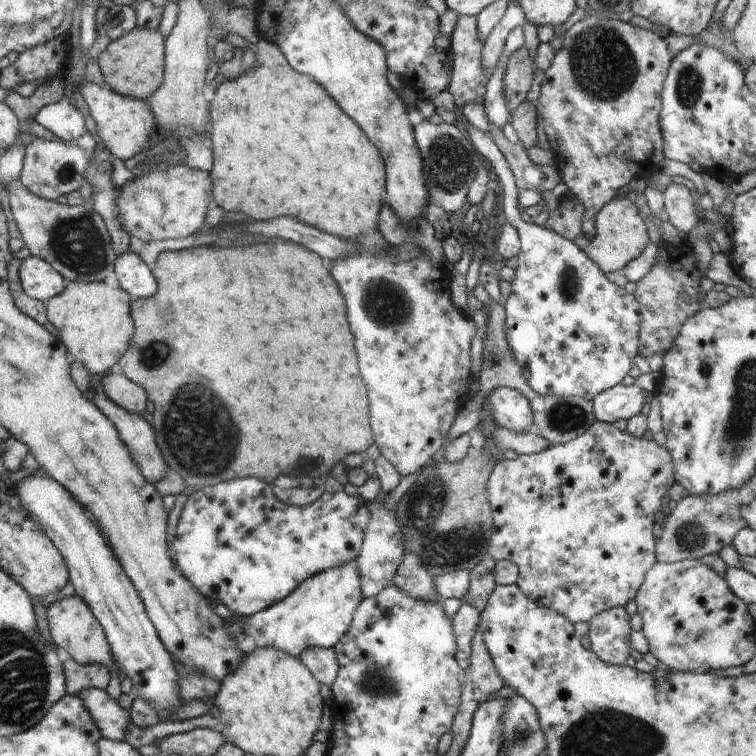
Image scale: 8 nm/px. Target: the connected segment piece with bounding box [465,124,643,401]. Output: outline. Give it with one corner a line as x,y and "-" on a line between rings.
468,124
465,131
473,143
474,149
483,161
494,169
500,179
498,191
504,192
502,208
506,221
516,228
521,243
516,256
516,278
512,280
510,296
504,299
505,310
504,334
512,358
516,360
524,382
541,396
582,397
593,401
600,392
616,387
618,382
630,372
634,358
638,354
638,330
642,330
642,306
630,296
624,287
616,286
606,280
602,270
578,245
559,236
551,229
537,226
535,223
522,220
518,212
519,188
515,184
514,175
504,154
492,141
489,134

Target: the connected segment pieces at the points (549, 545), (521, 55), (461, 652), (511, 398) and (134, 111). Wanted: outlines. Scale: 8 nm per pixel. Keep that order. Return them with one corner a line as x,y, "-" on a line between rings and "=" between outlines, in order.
595,421
592,426
581,436
568,443
549,445
546,450
530,455
519,455
514,460
502,458
495,462
490,483
488,484
488,500
491,504
494,517
494,531
491,543
488,544
488,552
495,561
510,560
518,566
519,576
515,585
536,605
542,605
553,612
562,614
572,624
589,622
600,612
610,608
626,606
635,599
639,589
644,583
644,574
647,574
656,564
657,556
654,556
654,514
660,510
660,502
664,494
668,494
668,488
674,482
674,468
672,468
671,452
664,446
659,446
654,440
636,438
628,432
619,430
614,424
=
525,47
516,50
508,58
506,72
504,72
504,97
511,116
520,104
527,101
535,72
532,52
=
465,600
452,620
452,632
456,637
455,660
463,670
470,666
470,654
472,654
472,638
476,634
476,628
480,623
480,613
=
497,387
488,396
485,406
490,408
490,414
498,427
508,428
510,432
529,432
533,431
533,415
530,409
530,402
519,389
513,387
=
85,82
82,85
82,96
90,107
90,116
96,122
97,134
114,158
123,162
142,152
144,144
150,140
154,130
154,120
150,108
142,100
101,88
98,84

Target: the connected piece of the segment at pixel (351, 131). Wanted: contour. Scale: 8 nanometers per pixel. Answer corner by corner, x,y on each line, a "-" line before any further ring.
261,37
256,44
254,55
256,55
258,66
252,67
236,80
225,80
224,83
215,85
215,94
211,96
212,125
210,125
209,144
211,147
214,146
214,158
209,175
214,180
216,206
223,208
227,214
229,212
242,212
252,221
264,222
270,220
270,218
276,218
276,216
302,218
300,222
347,241
357,241
358,238
362,238
368,232
376,230
372,226
378,222
378,214
382,211
384,194
387,192
387,188
384,188
384,160
382,160
378,148
368,140
368,136
362,132
362,128
352,118
342,114
340,106
328,96
328,92
320,84
316,84
314,80
304,76
304,74
294,72
282,50
274,42

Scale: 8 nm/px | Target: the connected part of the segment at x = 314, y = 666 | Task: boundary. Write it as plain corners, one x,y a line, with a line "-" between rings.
308,648
300,654
299,660
314,674
315,680
332,687
340,668
333,648

